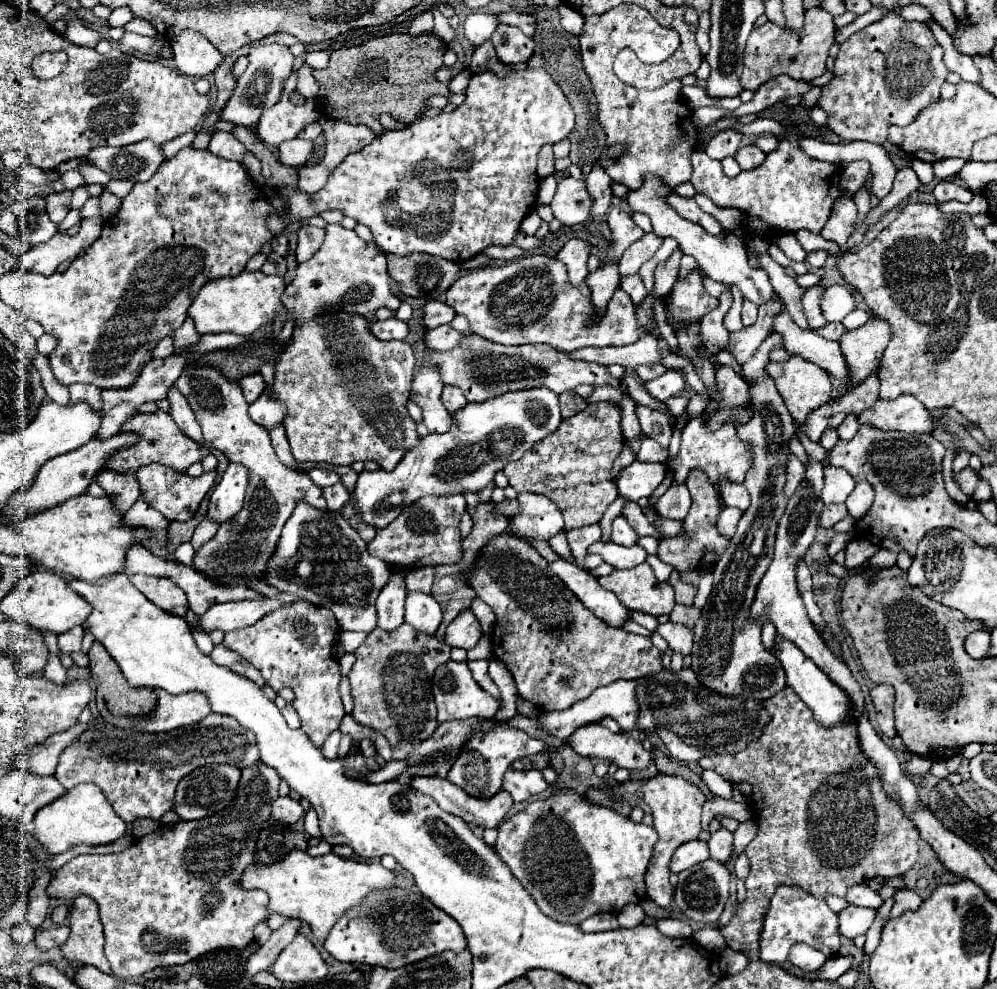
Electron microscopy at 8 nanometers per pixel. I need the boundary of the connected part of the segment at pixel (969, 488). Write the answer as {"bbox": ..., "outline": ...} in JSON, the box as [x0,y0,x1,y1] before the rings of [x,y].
{"bbox":[956,467,980,495],"outline":[[[966,467],[962,473],[956,475],[956,481],[960,483],[960,487],[962,487],[962,491],[966,495],[972,495],[974,489],[976,489],[976,485],[978,485],[978,481],[980,481],[980,477],[978,477],[978,473],[974,469]]]}

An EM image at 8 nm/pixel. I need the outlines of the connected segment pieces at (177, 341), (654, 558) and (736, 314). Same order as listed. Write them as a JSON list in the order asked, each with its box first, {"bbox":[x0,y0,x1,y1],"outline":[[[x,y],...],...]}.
[{"bbox":[172,317,200,353],"outline":[[[186,317],[184,325],[178,327],[172,333],[172,341],[174,341],[174,353],[182,353],[182,349],[190,349],[190,345],[198,345],[200,341],[200,333],[194,327],[194,321],[190,317]]]},{"bbox":[646,555,674,581],"outline":[[[648,555],[646,562],[650,565],[650,567],[652,567],[652,569],[654,569],[654,573],[656,573],[658,581],[668,581],[670,573],[674,571],[674,567],[670,567],[668,563],[661,561],[657,555]]]},{"bbox":[724,286,743,331],"outline":[[[737,286],[731,287],[731,293],[733,296],[733,307],[730,308],[728,313],[725,315],[724,325],[729,331],[739,331],[742,329],[743,323],[741,320],[741,309],[742,309],[742,295]]]}]

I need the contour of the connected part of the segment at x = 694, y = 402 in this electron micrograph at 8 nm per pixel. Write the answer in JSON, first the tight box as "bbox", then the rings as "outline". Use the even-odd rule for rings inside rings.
{"bbox":[686,395,710,421],"outline":[[[694,395],[694,397],[690,399],[688,407],[686,407],[688,421],[690,421],[690,419],[694,419],[696,415],[702,415],[702,411],[704,411],[704,409],[706,409],[706,405],[708,405],[708,401],[710,401],[710,395]]]}

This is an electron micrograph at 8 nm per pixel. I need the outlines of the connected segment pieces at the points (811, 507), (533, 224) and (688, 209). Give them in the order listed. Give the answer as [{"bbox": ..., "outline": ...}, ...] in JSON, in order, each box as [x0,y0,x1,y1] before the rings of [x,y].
[{"bbox":[748,457,862,705],"outline":[[[810,457],[810,465],[806,467],[806,477],[800,483],[798,491],[790,497],[788,507],[786,507],[786,513],[784,513],[784,517],[778,523],[776,545],[774,545],[774,559],[772,559],[766,575],[762,577],[760,585],[756,589],[756,597],[754,597],[754,603],[750,607],[748,621],[758,621],[760,625],[764,625],[766,621],[772,621],[774,627],[776,627],[776,633],[780,637],[786,637],[788,641],[794,641],[794,645],[798,645],[798,649],[802,649],[802,653],[814,661],[836,685],[840,685],[842,689],[846,689],[846,693],[850,693],[850,697],[858,705],[858,695],[862,695],[860,685],[852,677],[848,665],[844,661],[836,659],[830,653],[830,649],[826,647],[826,643],[822,641],[820,633],[816,633],[816,629],[814,629],[808,613],[804,609],[800,591],[796,587],[796,561],[800,557],[804,557],[808,545],[814,541],[816,527],[818,527],[818,517],[820,517],[820,511],[824,507],[822,505],[822,499],[820,499],[822,487],[824,487],[822,465],[816,459]]]},{"bbox":[520,211,540,235],"outline":[[[532,211],[524,221],[522,221],[522,227],[520,227],[520,231],[524,231],[524,233],[528,233],[528,235],[534,235],[536,233],[536,229],[540,227],[540,217],[538,217],[538,213],[536,211]]]},{"bbox":[664,193,724,233],"outline":[[[668,193],[666,197],[664,197],[664,201],[680,215],[680,217],[684,217],[684,219],[688,219],[688,221],[692,221],[692,223],[698,223],[700,227],[704,227],[708,233],[724,233],[724,229],[720,227],[720,223],[714,219],[714,217],[710,217],[706,211],[702,211],[698,205],[696,205],[696,201],[692,199],[692,197],[682,197],[682,195],[678,195],[678,193]]]}]

